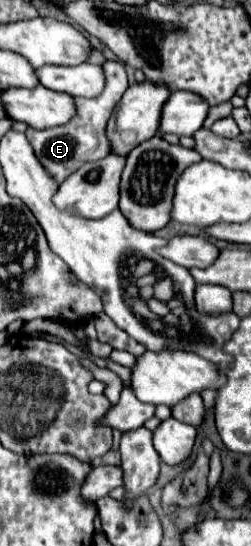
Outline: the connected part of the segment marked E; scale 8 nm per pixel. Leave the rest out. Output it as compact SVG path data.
M107 60L103 64L103 70L105 70L105 78L107 78L107 86L105 86L103 94L97 98L91 98L91 100L77 98L79 114L71 122L67 122L65 126L55 126L55 128L47 128L47 130L27 128L27 132L25 132L29 144L35 150L37 160L43 164L43 168L49 172L49 176L53 176L53 180L57 180L57 184L63 182L77 168L81 168L81 164L101 160L109 154L109 142L105 138L105 124L107 124L115 104L127 90L127 74L125 74L125 68L113 60Z

